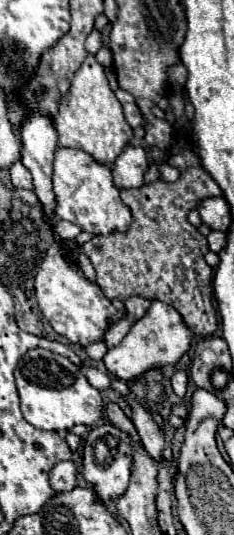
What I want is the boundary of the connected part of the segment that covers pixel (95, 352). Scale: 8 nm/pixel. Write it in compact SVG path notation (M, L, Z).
M97 341L97 343L91 343L91 345L87 345L87 347L85 347L85 353L89 355L89 359L93 359L93 361L99 361L99 359L103 359L103 357L105 357L105 353L107 353L107 347L105 347L105 343L103 343L103 341Z

